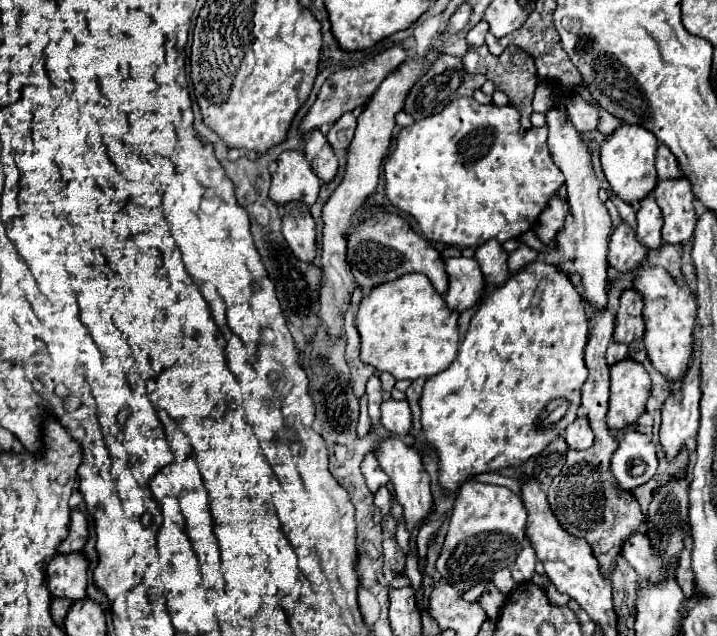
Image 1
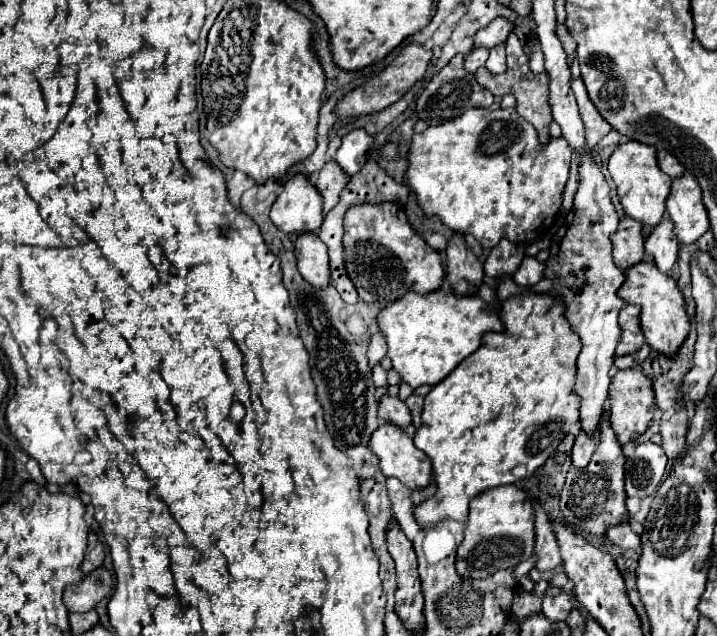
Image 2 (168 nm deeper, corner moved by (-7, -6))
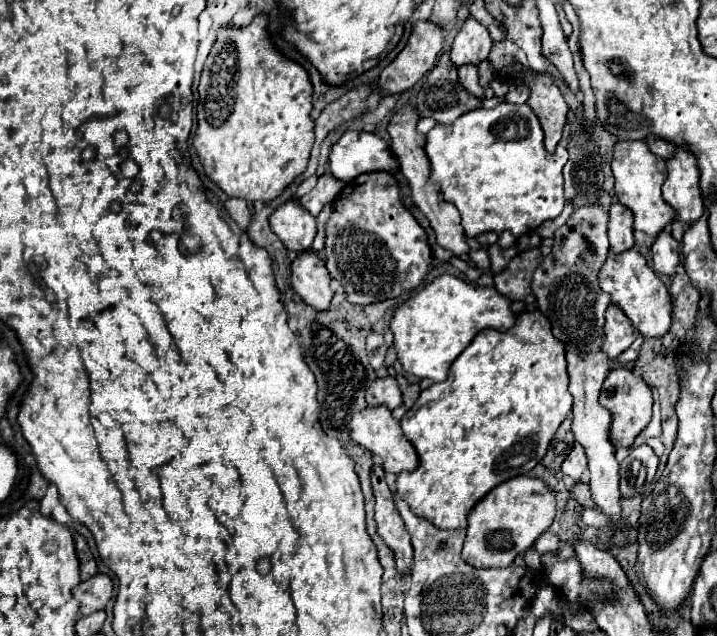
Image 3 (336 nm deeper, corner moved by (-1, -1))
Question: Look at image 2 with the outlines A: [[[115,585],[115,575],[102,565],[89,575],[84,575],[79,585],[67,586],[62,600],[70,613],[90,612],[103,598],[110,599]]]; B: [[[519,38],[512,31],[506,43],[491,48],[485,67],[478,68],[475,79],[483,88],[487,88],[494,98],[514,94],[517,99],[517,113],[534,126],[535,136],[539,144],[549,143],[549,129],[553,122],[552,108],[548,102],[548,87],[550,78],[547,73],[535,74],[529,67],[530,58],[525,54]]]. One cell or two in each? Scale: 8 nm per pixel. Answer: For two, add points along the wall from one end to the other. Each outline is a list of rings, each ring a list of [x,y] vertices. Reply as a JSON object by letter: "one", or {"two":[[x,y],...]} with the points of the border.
{"A":"one","B":{"two":[[506,43],[506,70],[501,73],[492,73],[486,67],[483,67]]}}

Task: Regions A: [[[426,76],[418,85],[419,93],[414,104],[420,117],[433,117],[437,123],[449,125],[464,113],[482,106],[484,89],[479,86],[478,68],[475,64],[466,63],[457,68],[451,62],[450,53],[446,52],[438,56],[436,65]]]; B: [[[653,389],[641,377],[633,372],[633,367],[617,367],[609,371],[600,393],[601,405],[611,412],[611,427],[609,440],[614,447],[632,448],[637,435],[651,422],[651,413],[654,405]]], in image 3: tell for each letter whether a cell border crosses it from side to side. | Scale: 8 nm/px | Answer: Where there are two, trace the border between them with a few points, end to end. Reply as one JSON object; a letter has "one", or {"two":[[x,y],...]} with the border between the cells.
{"A":{"two":[[458,68],[459,81],[475,96],[481,98]]},"B":"one"}

